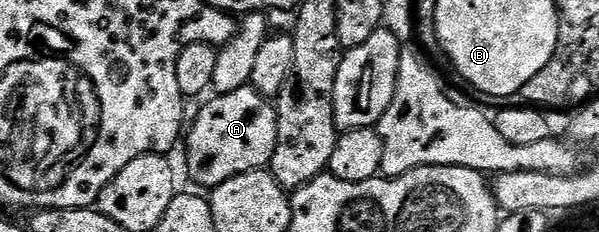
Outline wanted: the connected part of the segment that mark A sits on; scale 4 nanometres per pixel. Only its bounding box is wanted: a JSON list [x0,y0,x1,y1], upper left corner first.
[184,85,278,188]

